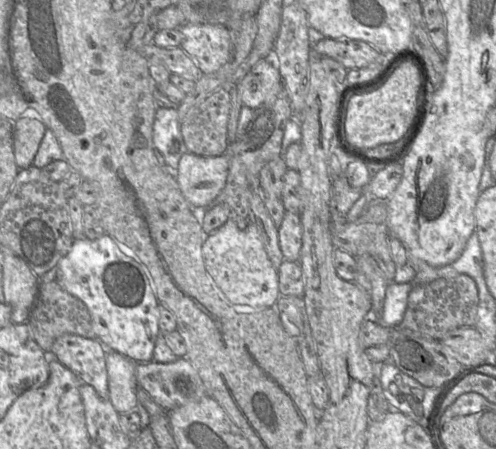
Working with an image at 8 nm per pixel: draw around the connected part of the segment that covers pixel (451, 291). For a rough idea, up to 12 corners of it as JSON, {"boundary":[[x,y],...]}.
{"boundary":[[470,276],[410,291],[397,327],[441,341],[474,326]]}

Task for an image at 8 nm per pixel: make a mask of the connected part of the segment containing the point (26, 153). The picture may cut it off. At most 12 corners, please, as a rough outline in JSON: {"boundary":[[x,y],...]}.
{"boundary":[[41,116],[14,122],[19,169],[32,166],[46,129]]}

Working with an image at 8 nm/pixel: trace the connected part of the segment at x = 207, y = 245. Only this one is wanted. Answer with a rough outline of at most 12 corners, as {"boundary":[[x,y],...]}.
{"boundary":[[231,216],[205,237],[209,283],[228,306],[280,298],[255,223]]}

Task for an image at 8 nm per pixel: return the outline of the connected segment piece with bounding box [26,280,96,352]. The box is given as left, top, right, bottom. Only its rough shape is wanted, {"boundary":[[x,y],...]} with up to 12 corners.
{"boundary":[[39,283],[26,323],[44,352],[64,334],[96,339],[87,306]]}

